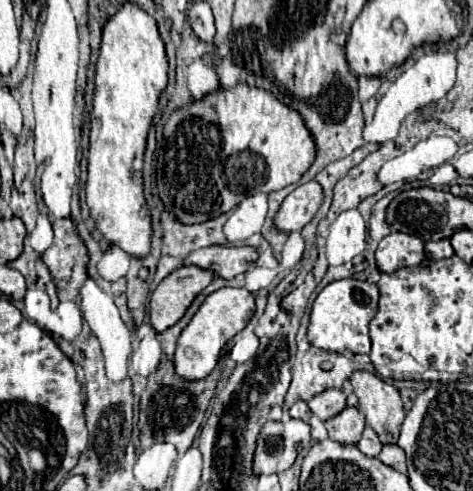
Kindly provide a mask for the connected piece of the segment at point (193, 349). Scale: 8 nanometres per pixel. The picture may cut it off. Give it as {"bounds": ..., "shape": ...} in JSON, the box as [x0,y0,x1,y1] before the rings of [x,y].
{"bounds":[174,288,254,380],"shape":[[[220,288],[212,292],[204,304],[198,308],[190,324],[182,330],[174,354],[176,376],[182,380],[204,380],[218,364],[222,348],[232,340],[244,326],[250,322],[254,314],[254,296],[244,288]]]}

